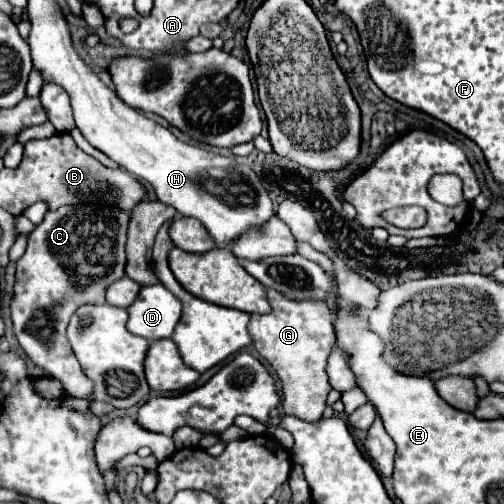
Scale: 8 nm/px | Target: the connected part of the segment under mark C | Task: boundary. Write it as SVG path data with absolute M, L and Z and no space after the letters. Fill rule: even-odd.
M77 204L77 206L63 206L55 212L47 212L43 222L31 232L27 240L27 248L23 258L17 262L15 286L13 286L13 300L11 300L11 320L13 332L19 340L25 356L45 370L49 376L57 378L67 392L77 398L85 398L91 390L91 382L83 374L69 342L65 336L65 328L69 318L79 306L85 304L103 304L105 302L105 288L107 284L125 276L125 232L129 224L129 212L121 212L119 208L109 206L95 206L95 204ZM89 270L111 270L101 278L93 278Z

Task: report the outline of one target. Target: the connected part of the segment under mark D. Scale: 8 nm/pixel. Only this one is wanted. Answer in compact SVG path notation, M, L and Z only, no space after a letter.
M143 286L135 302L127 308L127 330L149 342L171 338L181 318L181 302L163 286Z

